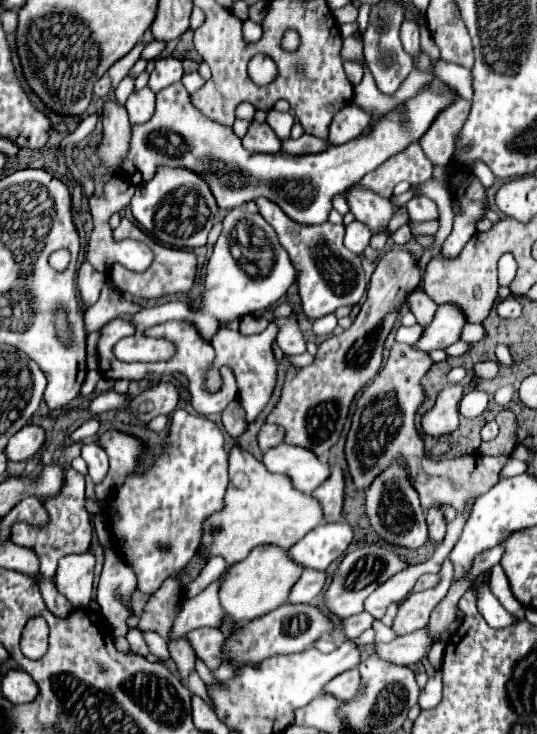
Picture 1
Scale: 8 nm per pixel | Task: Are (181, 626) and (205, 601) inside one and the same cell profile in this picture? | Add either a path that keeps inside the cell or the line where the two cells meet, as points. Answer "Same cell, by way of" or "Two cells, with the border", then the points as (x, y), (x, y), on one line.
Same cell, by way of (184, 617)

